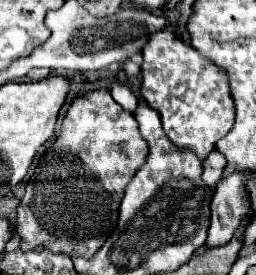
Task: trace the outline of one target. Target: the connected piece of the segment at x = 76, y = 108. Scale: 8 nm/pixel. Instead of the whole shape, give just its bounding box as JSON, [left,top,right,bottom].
[16,89,148,259]

